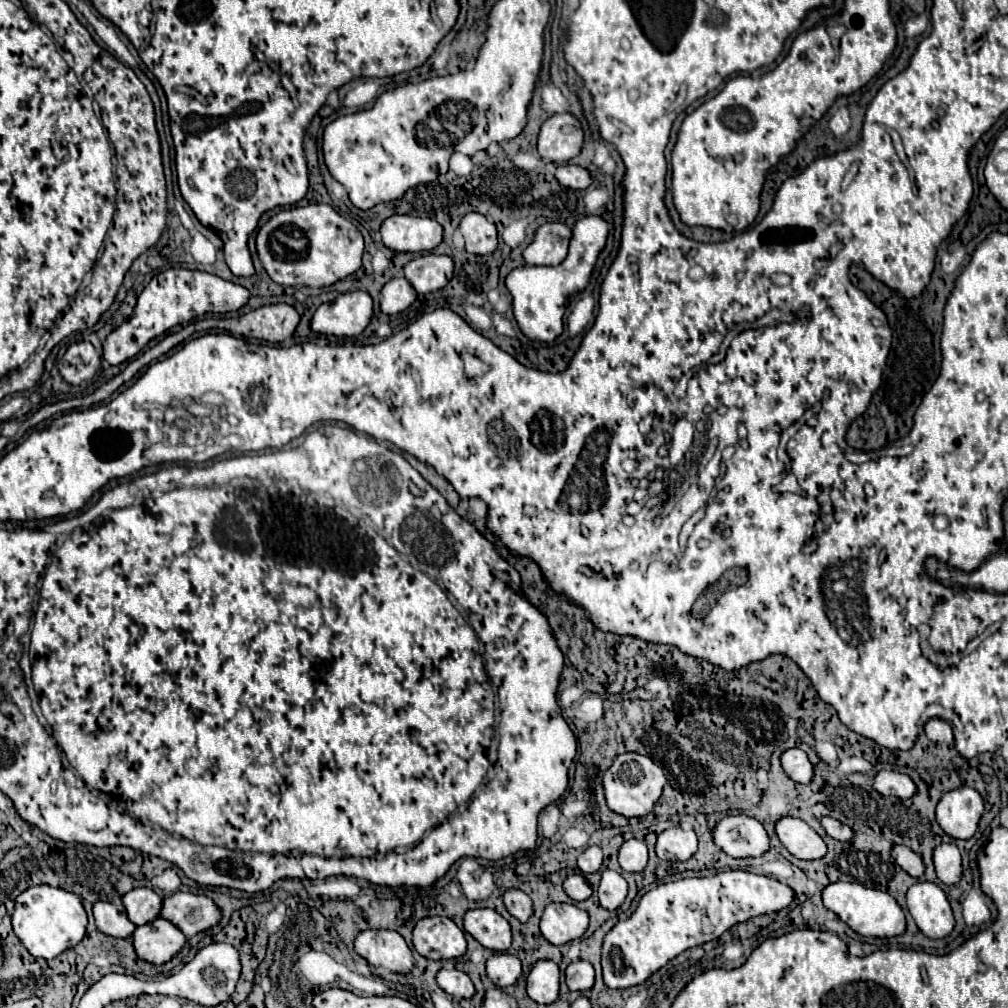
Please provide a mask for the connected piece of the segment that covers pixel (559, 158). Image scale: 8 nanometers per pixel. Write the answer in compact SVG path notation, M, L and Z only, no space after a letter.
M553 114L541 124L537 138L537 150L541 158L561 164L577 156L581 152L581 146L583 132L571 114Z

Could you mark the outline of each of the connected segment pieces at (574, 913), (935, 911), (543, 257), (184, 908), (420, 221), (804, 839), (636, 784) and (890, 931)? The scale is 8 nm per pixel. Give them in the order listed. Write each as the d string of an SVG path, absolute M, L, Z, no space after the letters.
M551 902L543 910L539 928L541 928L541 934L551 944L561 946L575 938L581 938L583 932L587 930L587 924L589 924L589 916L585 910L573 904Z
M913 884L907 890L907 910L927 938L945 938L955 926L947 896L937 884Z
M547 222L539 226L533 240L523 250L525 264L559 266L567 256L567 238L571 238L571 230L561 222Z
M175 892L169 898L163 898L159 916L173 922L187 938L215 926L221 918L219 908L211 898L191 892Z
M391 216L381 224L381 240L397 252L423 252L441 244L443 228L433 218Z
M781 818L775 822L775 834L781 844L801 860L815 860L827 854L827 846L817 832L813 832L803 820Z
M627 752L627 754L619 754L611 768L603 774L603 792L605 792L605 800L609 810L613 810L615 814L621 814L625 818L631 816L645 816L653 810L655 802L659 800L661 792L665 786L665 776L663 770L649 758L649 756L641 756L635 752Z
M831 882L821 892L823 906L835 912L851 930L859 932L861 936L875 936L875 938L889 938L899 936L905 932L905 914L901 906L891 898L887 892L867 888L855 882Z

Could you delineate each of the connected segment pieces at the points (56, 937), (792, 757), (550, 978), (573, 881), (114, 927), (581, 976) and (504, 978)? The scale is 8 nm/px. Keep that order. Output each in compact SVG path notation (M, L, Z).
M39 884L39 886L27 888L15 898L11 924L13 924L13 932L23 942L23 946L29 950L29 954L33 954L35 958L51 960L59 956L63 950L73 948L85 938L87 914L77 894L47 886L47 884Z
M801 748L785 750L781 754L781 768L791 780L799 784L809 784L813 780L813 764L807 760L807 754Z
M539 960L527 976L527 994L537 1004L551 1004L559 996L559 966L553 960Z
M583 874L567 876L565 882L563 882L563 890L565 890L565 894L567 894L569 898L573 898L573 900L587 900L587 898L591 896L591 892L593 892Z
M95 902L93 918L99 932L115 938L129 938L131 930L135 930L133 922L127 922L127 914L121 904L111 902Z
M585 960L571 962L565 968L565 982L567 982L569 990L585 992L585 990L589 990L593 986L593 980L595 980L593 966L589 962L585 962Z
M497 952L487 960L485 970L487 970L487 978L493 984L497 984L499 988L507 988L507 986L515 984L515 980L519 978L521 962L517 956L509 954L509 952Z

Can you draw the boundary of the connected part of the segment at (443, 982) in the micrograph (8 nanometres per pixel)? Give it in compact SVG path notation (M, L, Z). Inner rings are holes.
M441 968L437 972L437 984L451 996L471 998L475 994L471 978L457 968Z

